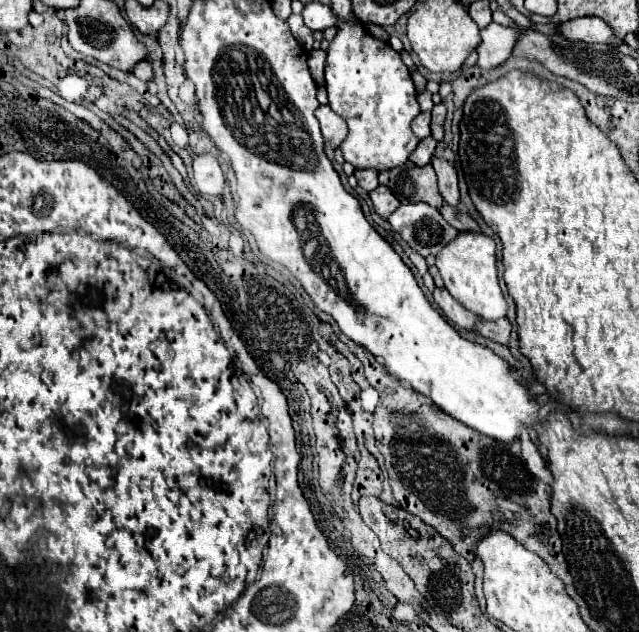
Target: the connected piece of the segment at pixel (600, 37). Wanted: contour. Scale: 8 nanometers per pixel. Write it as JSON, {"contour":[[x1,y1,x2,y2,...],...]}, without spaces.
{"contour":[[592,16,592,18,574,18,570,22,564,22,556,28,556,34,562,34,562,38,570,40,570,42,608,42,612,38,612,30,610,26]]}

